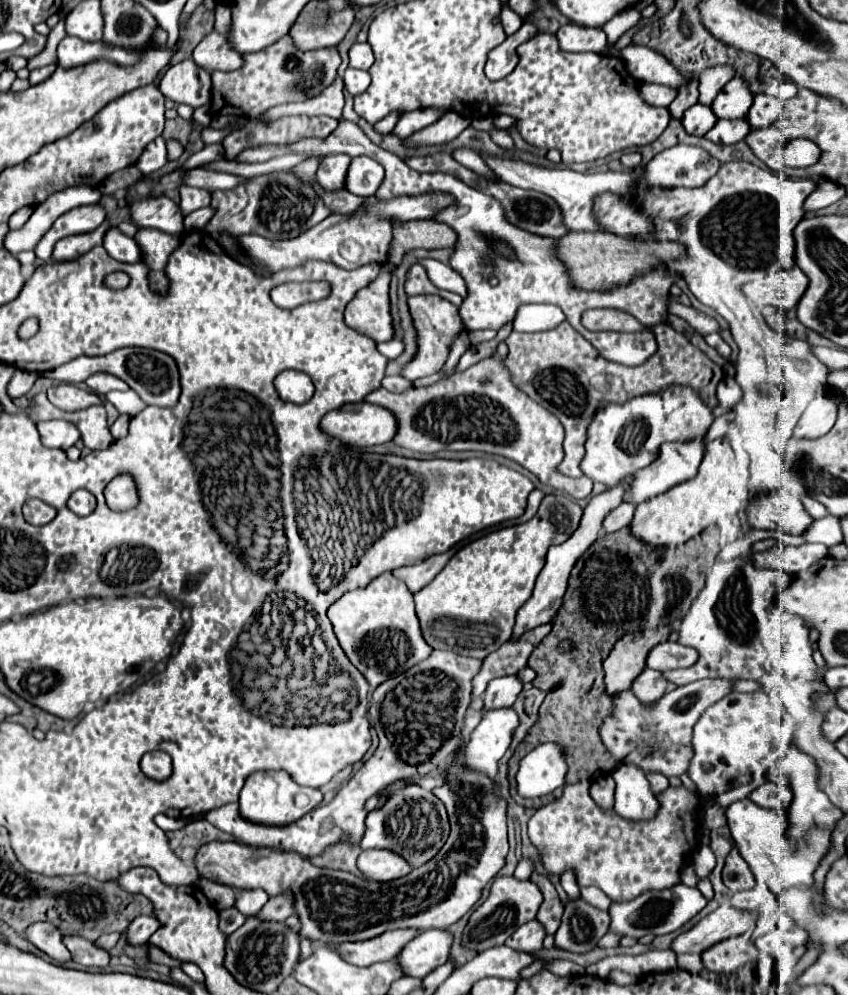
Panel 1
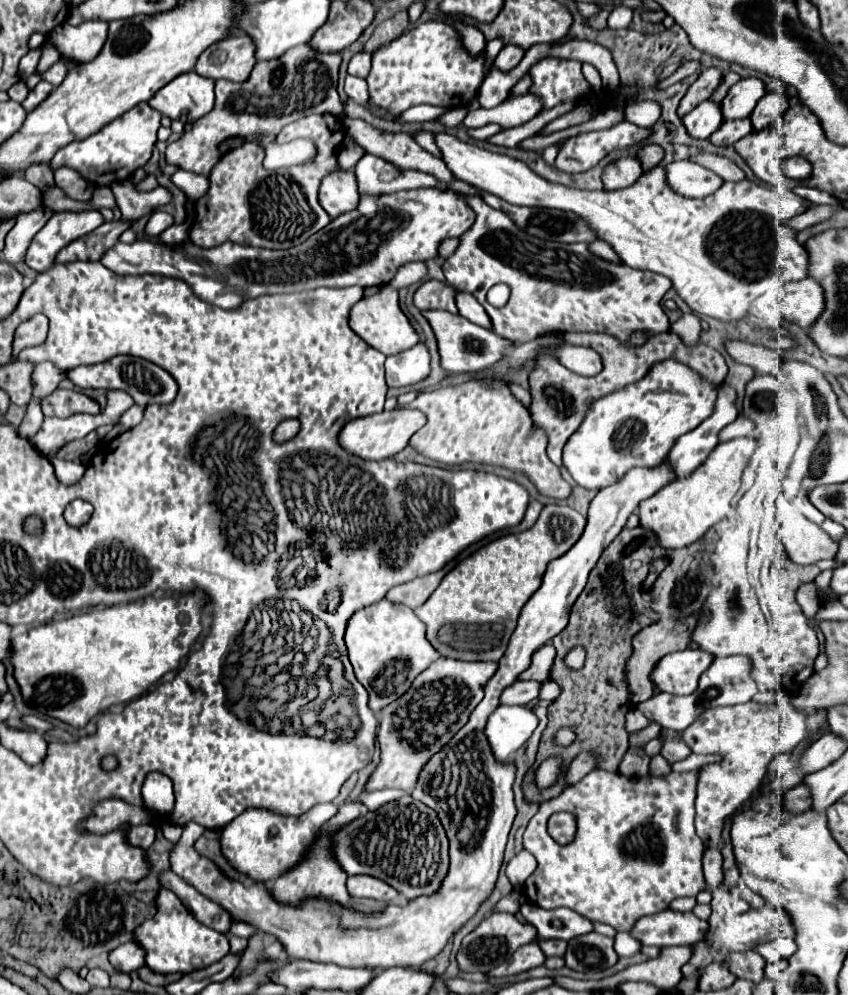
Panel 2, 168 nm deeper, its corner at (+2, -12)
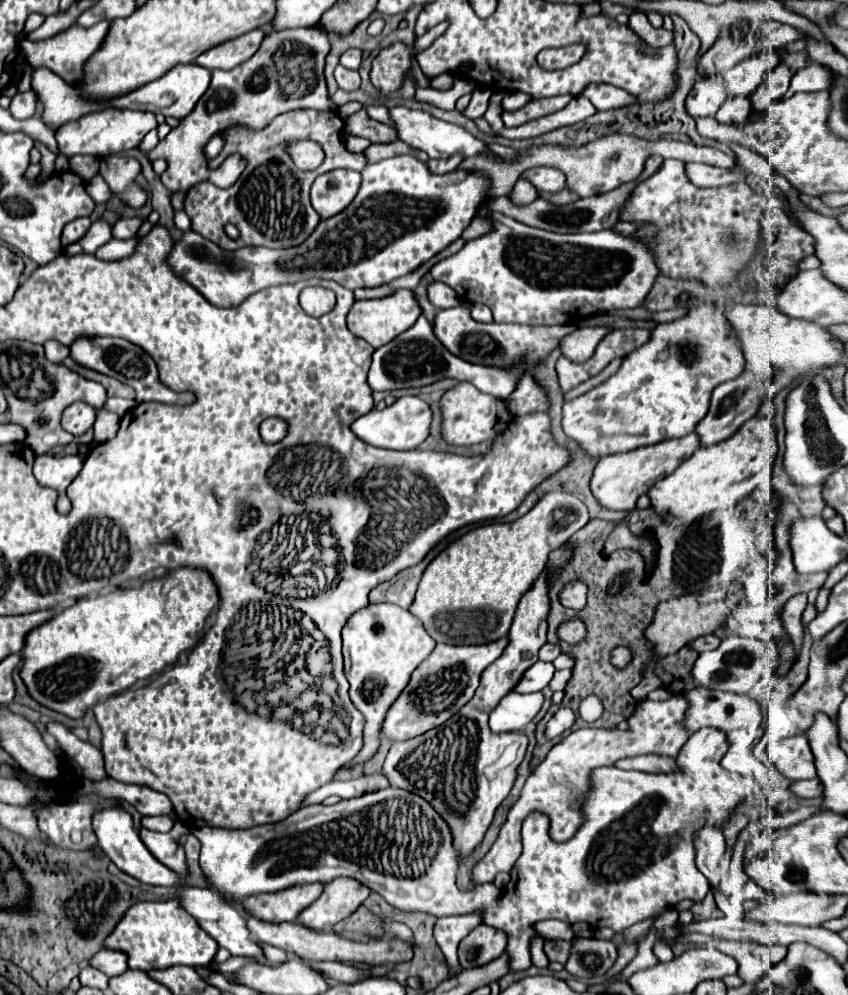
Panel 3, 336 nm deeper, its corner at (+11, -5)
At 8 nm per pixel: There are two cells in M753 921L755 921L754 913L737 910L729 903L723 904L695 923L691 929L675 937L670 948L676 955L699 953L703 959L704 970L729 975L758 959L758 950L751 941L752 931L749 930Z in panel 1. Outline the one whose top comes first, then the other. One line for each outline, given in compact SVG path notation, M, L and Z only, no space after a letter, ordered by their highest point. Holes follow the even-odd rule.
M723 904L695 923L691 929L675 937L671 950L680 953L699 953L723 940L747 932L755 921L754 913L740 911Z
M747 930L703 951L701 957L704 970L729 975L743 968L747 963L756 962L758 950L751 941L751 932Z

